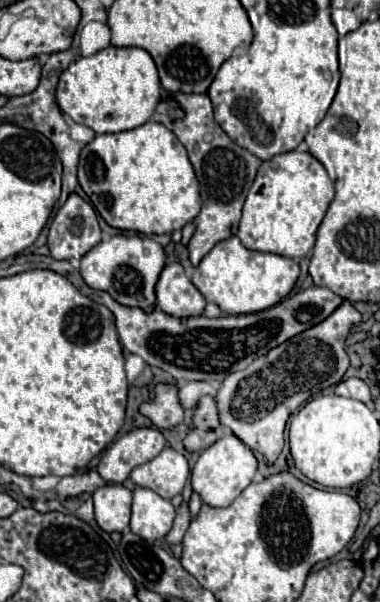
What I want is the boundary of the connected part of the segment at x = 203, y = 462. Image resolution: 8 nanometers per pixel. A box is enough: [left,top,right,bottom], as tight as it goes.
[192,432,258,508]

